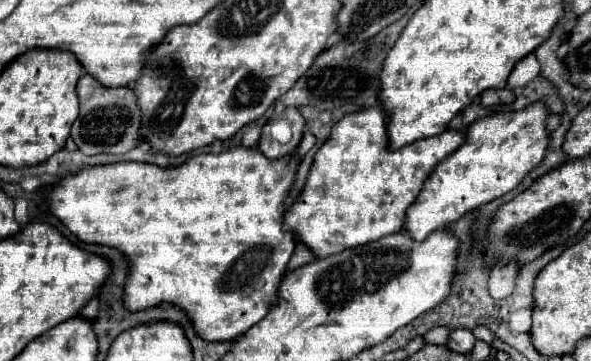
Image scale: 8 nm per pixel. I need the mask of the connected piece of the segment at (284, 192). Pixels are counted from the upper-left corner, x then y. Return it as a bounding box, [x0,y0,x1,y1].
[48,146,300,342]

